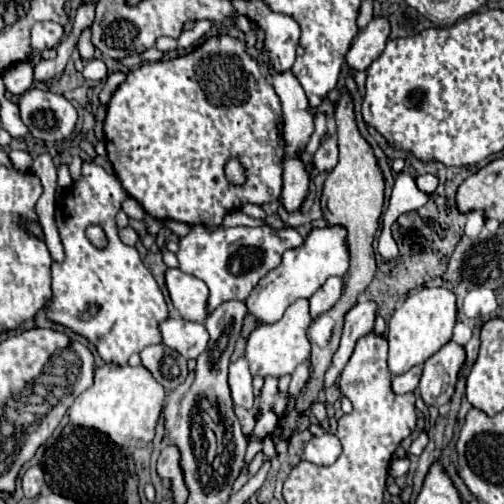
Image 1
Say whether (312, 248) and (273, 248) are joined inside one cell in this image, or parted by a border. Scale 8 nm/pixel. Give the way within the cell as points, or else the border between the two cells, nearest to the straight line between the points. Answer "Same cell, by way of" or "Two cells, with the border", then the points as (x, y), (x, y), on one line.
Two cells, with the border (258, 285), (268, 272), (274, 271), (274, 268), (280, 265), (286, 250), (294, 249), (304, 243), (303, 238)

